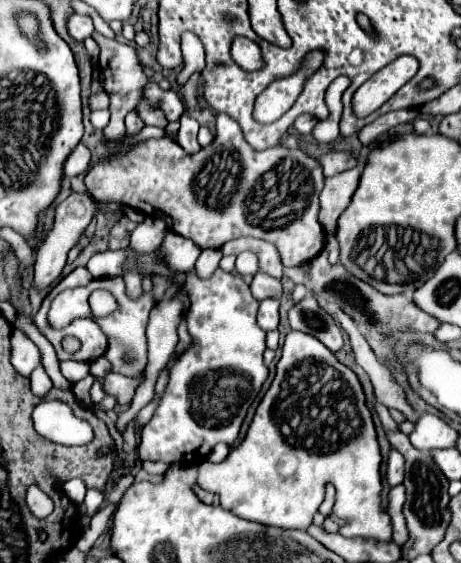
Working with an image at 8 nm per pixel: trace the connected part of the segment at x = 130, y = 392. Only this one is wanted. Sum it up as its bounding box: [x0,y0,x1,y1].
[104,373,144,405]

